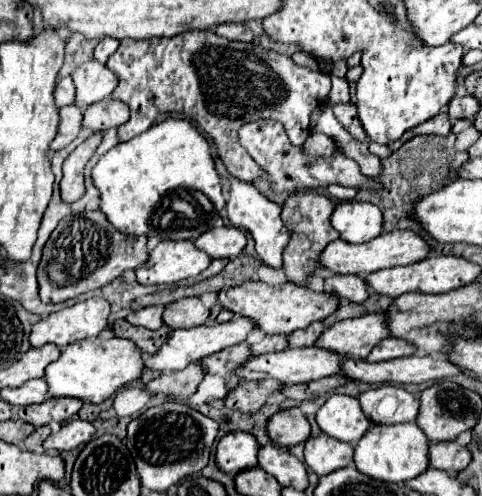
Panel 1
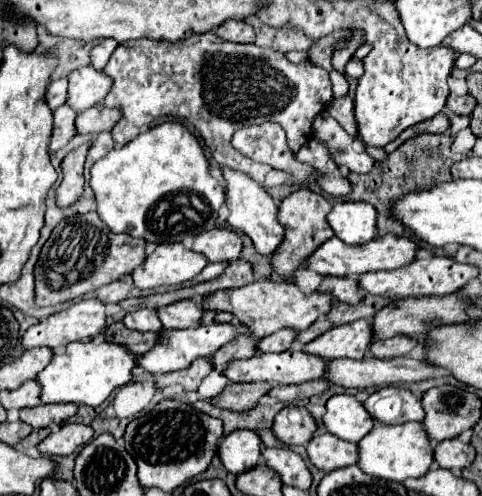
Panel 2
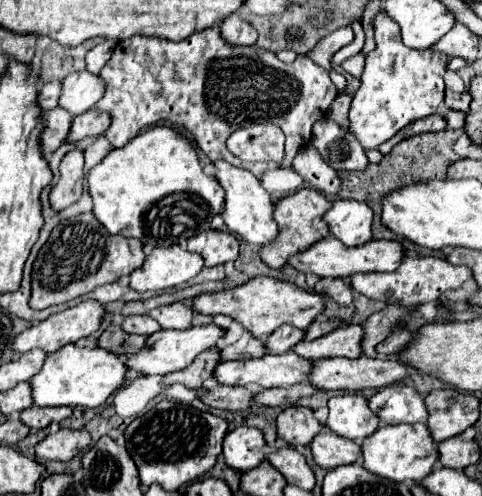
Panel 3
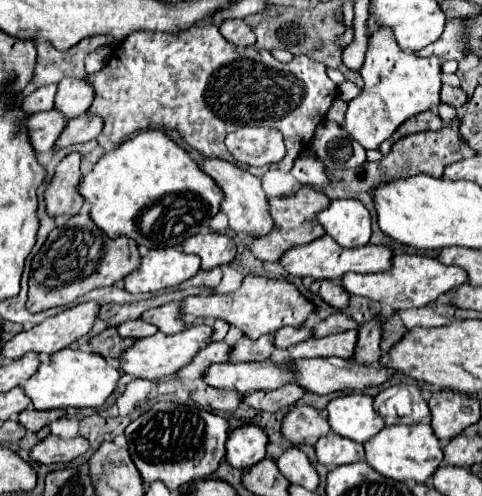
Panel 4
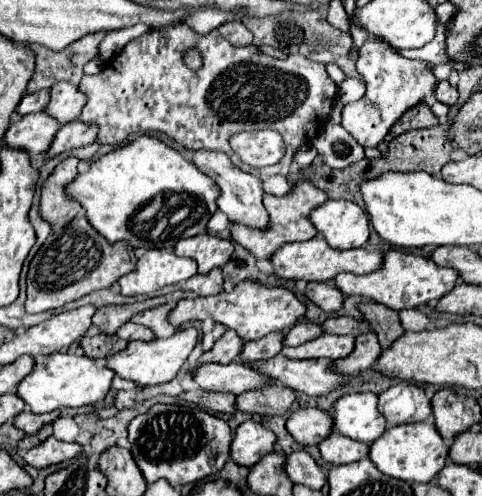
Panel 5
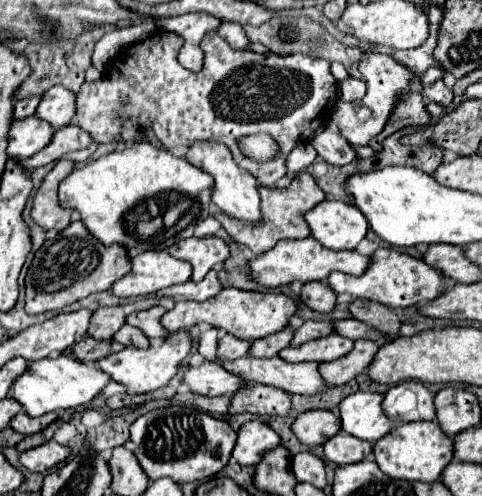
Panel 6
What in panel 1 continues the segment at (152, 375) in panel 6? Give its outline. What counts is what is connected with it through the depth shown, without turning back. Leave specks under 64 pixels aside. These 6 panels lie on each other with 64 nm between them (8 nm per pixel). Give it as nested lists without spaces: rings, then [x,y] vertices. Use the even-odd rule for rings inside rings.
[[[234,316],[230,322],[224,324],[204,324],[204,326],[196,326],[196,328],[186,328],[186,330],[174,330],[170,332],[168,340],[160,346],[160,352],[146,356],[144,358],[144,366],[156,372],[170,372],[170,370],[184,370],[188,364],[202,360],[204,356],[210,356],[214,352],[220,352],[228,346],[240,344],[246,340],[248,332],[254,330],[254,324],[250,318],[242,318],[242,316]]]

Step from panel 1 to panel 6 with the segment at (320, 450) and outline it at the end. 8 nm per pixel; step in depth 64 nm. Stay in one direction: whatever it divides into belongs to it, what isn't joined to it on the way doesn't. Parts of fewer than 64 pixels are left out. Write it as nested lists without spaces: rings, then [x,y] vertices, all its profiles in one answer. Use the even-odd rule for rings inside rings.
[[[340,432],[324,444],[324,454],[330,462],[336,462],[338,466],[352,464],[368,458],[372,454],[372,444],[360,438],[348,436],[346,432]]]

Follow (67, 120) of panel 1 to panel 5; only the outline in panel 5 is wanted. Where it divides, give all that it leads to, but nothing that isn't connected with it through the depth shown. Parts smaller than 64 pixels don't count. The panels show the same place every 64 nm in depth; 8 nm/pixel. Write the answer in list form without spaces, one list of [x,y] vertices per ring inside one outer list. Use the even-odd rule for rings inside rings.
[[[44,112],[28,114],[14,120],[6,132],[6,144],[28,152],[32,158],[46,152],[58,132],[60,124]]]

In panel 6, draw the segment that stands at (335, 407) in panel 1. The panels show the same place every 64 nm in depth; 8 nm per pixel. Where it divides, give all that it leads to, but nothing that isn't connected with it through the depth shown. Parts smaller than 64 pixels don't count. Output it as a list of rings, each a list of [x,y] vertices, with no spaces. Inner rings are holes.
[[[356,392],[340,402],[342,430],[360,440],[376,442],[392,430],[392,420],[382,410],[382,394]]]

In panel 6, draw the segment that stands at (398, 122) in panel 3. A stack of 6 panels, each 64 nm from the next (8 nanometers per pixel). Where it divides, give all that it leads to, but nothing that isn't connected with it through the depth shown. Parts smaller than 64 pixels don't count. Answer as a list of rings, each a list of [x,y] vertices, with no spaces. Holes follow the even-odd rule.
[[[364,52],[364,58],[360,62],[360,72],[364,74],[364,80],[368,84],[366,96],[356,102],[338,102],[336,108],[332,110],[332,120],[336,122],[338,128],[342,128],[344,136],[356,146],[368,144],[374,136],[382,132],[382,128],[386,126],[392,114],[392,108],[398,102],[398,94],[402,90],[410,90],[410,84],[414,80],[414,74],[402,64],[398,64],[394,58],[386,54],[374,54],[374,52]]]

